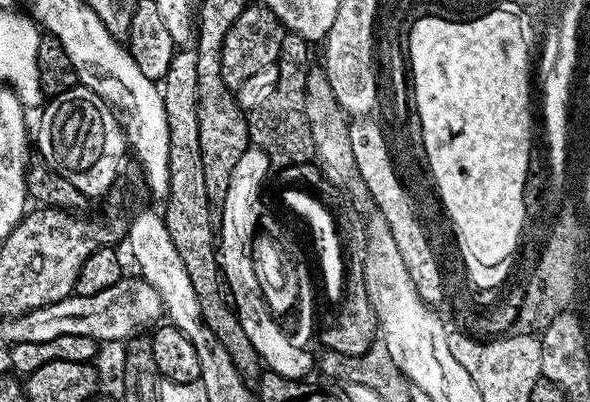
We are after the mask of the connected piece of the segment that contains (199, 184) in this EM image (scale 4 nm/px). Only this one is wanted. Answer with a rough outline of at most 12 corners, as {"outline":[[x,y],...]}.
{"outline":[[197,49],[161,85],[162,217],[205,324],[247,383],[262,363],[227,298],[200,151]]}

